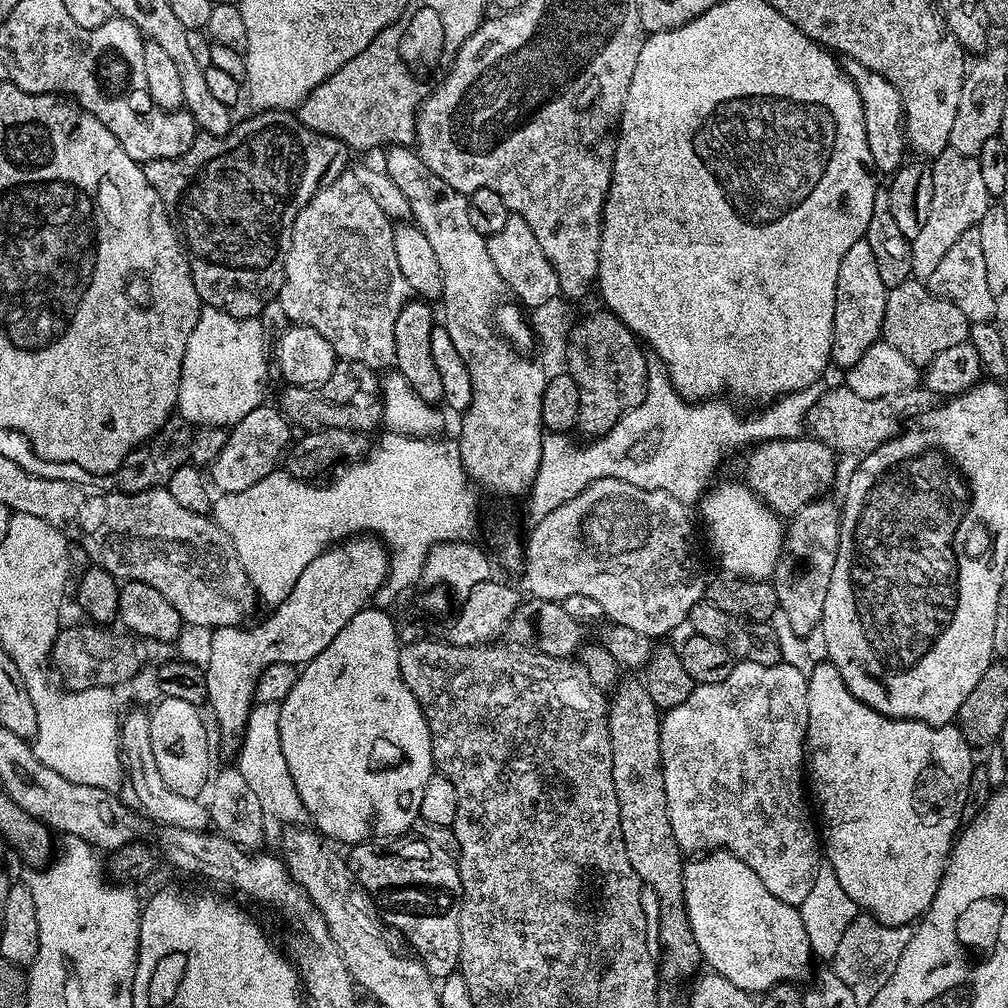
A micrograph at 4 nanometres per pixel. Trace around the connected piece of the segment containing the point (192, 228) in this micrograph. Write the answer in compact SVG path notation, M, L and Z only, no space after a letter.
M278 108L252 115L256 116L239 121L225 136L197 135L186 154L178 158L149 160L143 165L146 182L158 190L178 225L201 301L240 320L259 317L261 310L279 297L294 218L320 188L345 175L350 156L341 140L310 130L291 111Z

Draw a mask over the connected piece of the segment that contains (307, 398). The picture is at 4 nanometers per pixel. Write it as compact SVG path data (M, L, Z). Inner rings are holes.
M357 360L337 363L334 374L321 384L293 384L285 387L278 407L293 425L301 424L304 430L318 428L350 428L354 432L367 433L368 428L381 423L384 402L380 395L381 377L373 369Z

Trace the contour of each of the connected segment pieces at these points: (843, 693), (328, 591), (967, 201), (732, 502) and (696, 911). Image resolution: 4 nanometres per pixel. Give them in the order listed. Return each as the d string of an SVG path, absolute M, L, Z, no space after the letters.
M830 662L814 666L808 678L808 739L806 741L806 780L816 791L816 800L820 803L822 824L822 852L826 863L832 867L842 890L855 902L857 909L873 916L890 927L915 925L923 916L930 902L934 902L934 894L938 894L938 882L942 878L944 868L948 865L948 855L952 853L952 845L962 828L962 806L965 805L967 786L970 785L971 772L974 765L974 749L966 742L955 723L943 724L935 728L926 722L917 720L899 720L893 716L884 716L878 710L866 706L842 682L842 674Z
M361 534L359 536L353 536L346 540L341 540L338 544L333 544L332 547L327 548L325 552L322 554L318 554L318 558L314 558L314 562L310 562L310 566L306 566L306 570L302 570L302 578L298 578L298 582L294 582L294 590L290 590L290 594L285 598L284 601L282 601L281 604L275 605L271 609L272 616L268 616L265 618L264 621L261 622L261 624L256 625L254 628L248 628L249 626L237 626L234 628L218 628L215 629L211 633L212 636L208 640L208 664L206 663L206 667L204 668L204 677L206 678L206 690L208 691L208 699L206 701L207 707L212 707L212 716L214 719L216 719L216 724L218 727L220 727L220 736L224 740L234 740L234 742L239 741L241 737L244 735L244 727L248 725L248 716L250 713L252 713L252 709L254 707L254 701L256 700L256 684L260 680L261 674L266 670L266 666L274 666L278 662L286 662L287 664L294 664L297 666L303 666L311 662L314 658L318 658L318 654L322 654L322 650L326 650L326 646L330 646L330 642L334 642L334 638L338 638L338 630L342 630L342 626L346 626L346 622L350 622L350 618L354 618L354 614L358 614L361 612L362 609L369 607L373 603L372 595L375 594L376 591L379 590L380 587L385 587L386 581L389 579L390 576L390 553L385 547L383 543L375 535L372 534Z
M945 150L931 161L930 167L934 182L934 194L930 194L930 214L926 214L922 230L918 230L918 238L911 240L912 276L921 282L928 281L938 262L942 262L946 250L950 250L962 234L973 231L982 214L986 214L990 207L990 197L975 156Z
M737 482L720 484L717 488L709 487L698 505L698 511L704 519L704 532L708 535L708 544L727 575L745 576L751 580L768 580L773 575L780 551L784 549L786 524L747 484Z
M713 850L707 854L697 855L685 863L684 905L688 910L691 929L694 930L694 942L698 942L701 961L709 964L707 967L711 969L711 971L718 973L722 978L730 978L730 982L734 982L734 986L738 986L742 990L753 994L763 994L776 984L800 982L800 979L807 974L808 967L811 966L812 960L814 961L810 938L806 934L806 926L802 924L802 914L800 913L799 907L795 904L784 904L778 898L774 898L774 894L770 894L770 890L766 890L766 886L762 886L762 878L758 878L758 874L754 874L754 870L750 870L750 866L741 856L736 856L732 852Z

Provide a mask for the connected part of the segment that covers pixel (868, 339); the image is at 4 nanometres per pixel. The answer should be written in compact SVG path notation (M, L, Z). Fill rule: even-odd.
M867 238L854 242L846 254L842 254L842 266L838 266L838 286L834 298L834 330L832 331L832 359L831 363L836 364L841 370L847 370L870 350L870 346L877 343L882 336L882 318L886 314L886 298L888 287L882 282L878 275L878 261L874 259L874 250L870 250L870 242Z

